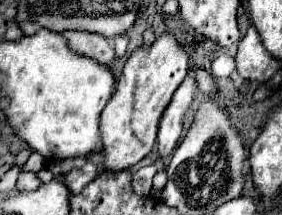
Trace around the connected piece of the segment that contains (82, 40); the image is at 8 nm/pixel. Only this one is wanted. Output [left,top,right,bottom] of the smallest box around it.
[63,31,115,65]

